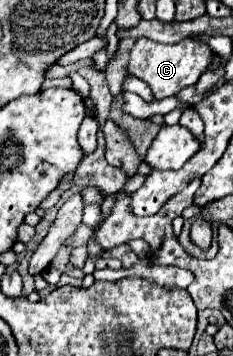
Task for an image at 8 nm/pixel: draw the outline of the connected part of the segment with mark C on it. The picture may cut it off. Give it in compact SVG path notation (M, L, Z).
M138 38L130 52L130 64L128 64L128 74L144 80L152 94L154 100L162 100L168 96L176 96L182 88L188 88L198 82L202 72L212 60L212 50L200 42L200 40L180 40L178 44L158 44L146 38Z

